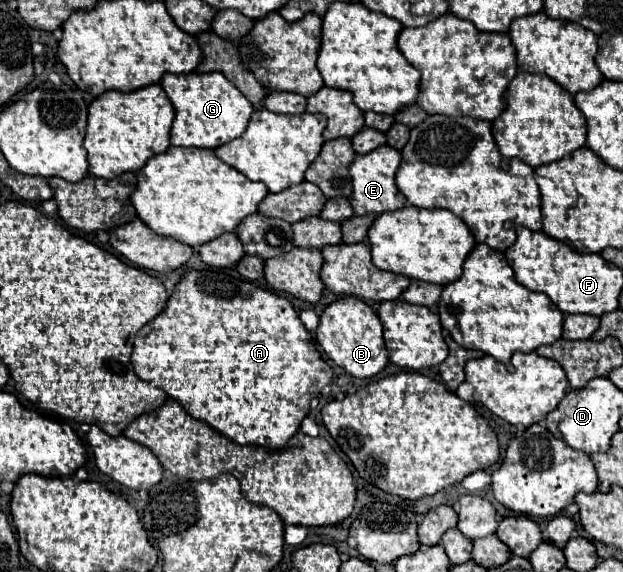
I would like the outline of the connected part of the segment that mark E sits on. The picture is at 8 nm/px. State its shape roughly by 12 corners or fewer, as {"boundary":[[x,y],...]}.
{"boundary":[[383,144],[349,164],[357,216],[407,204],[401,152]]}

